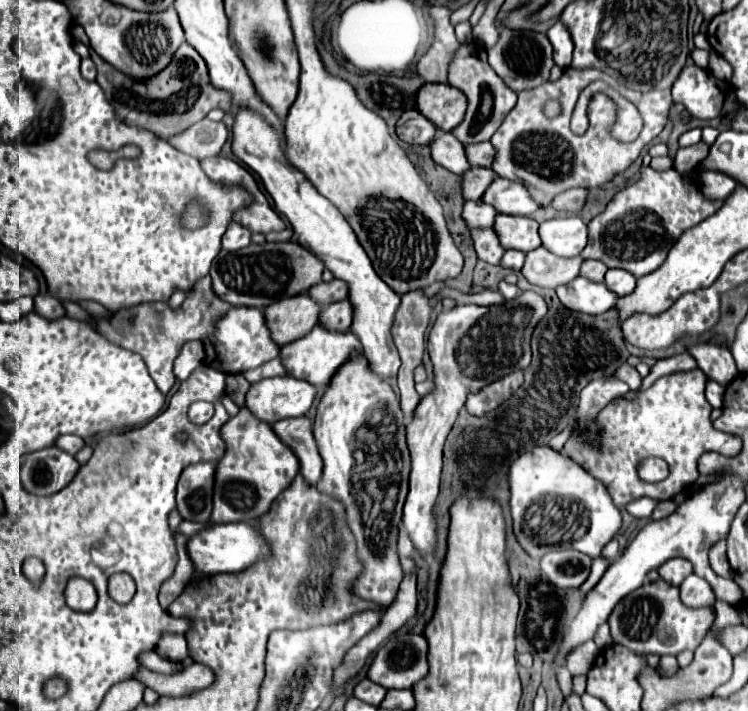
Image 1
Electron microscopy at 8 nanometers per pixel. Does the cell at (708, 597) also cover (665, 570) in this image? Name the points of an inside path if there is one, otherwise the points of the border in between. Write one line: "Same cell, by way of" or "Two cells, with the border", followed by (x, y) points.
Two cells, with the border (679, 587), (680, 584), (688, 576), (690, 576), (690, 574), (693, 573)

